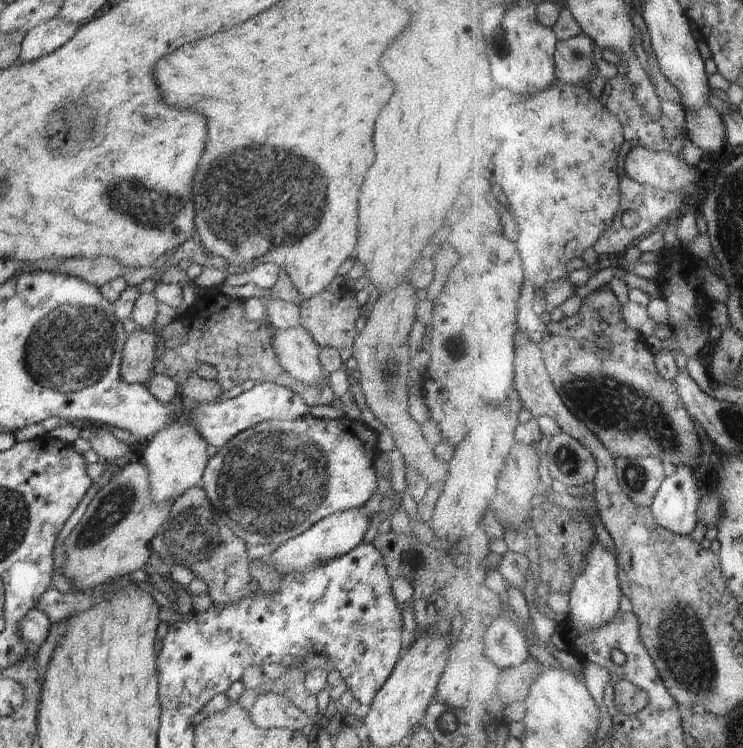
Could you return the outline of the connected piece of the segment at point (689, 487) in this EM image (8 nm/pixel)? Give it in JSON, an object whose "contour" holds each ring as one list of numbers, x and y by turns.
{"contour":[[678,466,659,490,653,504,656,518,672,532,692,536,700,524,702,495,698,492,694,468]]}

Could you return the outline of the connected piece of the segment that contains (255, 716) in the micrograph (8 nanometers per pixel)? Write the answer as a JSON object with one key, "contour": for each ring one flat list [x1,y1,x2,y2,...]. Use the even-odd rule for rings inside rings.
{"contour":[[274,692,257,695,248,712,252,722,264,730,285,728,296,732,312,722,304,710,290,702,288,696]]}

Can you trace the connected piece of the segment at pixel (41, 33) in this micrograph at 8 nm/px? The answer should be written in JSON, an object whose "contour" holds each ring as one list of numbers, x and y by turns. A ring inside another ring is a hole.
{"contour":[[58,16,36,24,23,36,19,62,32,62,32,60,52,54,64,46,76,34,79,27,78,24,58,18]]}

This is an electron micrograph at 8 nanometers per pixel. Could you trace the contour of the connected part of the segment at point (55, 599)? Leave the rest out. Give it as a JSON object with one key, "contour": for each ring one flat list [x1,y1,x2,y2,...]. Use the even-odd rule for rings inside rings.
{"contour":[[50,586,40,596,40,600,34,604,34,609,43,610,44,614,50,617,52,626,56,626,56,624,60,625,62,620,74,616,76,612,84,612,84,610,96,606,100,600,104,600,102,594,102,587,94,592,64,594]]}

